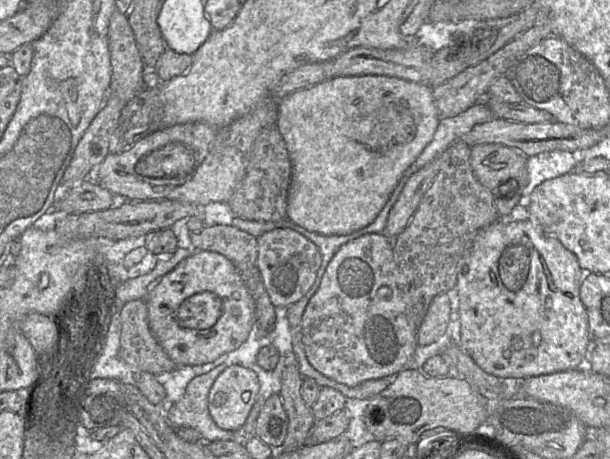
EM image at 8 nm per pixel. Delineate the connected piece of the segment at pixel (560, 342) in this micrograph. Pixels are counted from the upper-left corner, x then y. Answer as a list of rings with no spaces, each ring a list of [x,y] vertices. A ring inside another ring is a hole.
[[[519,216],[519,218],[499,218],[497,221],[483,228],[476,234],[470,245],[470,249],[458,264],[455,288],[459,296],[461,348],[485,372],[499,378],[527,379],[528,377],[553,374],[556,372],[580,368],[580,364],[587,350],[587,345],[591,340],[588,314],[580,299],[581,284],[581,267],[576,255],[566,249],[555,236],[545,232],[533,220],[528,218],[528,216]]]

